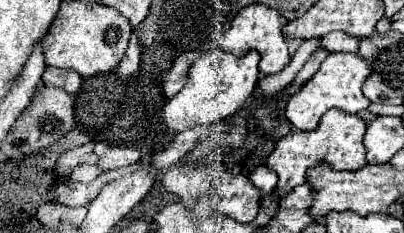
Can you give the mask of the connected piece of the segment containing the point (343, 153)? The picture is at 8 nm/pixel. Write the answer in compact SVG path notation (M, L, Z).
M331 109L331 113L323 115L323 121L319 127L311 133L293 131L293 135L287 135L277 141L275 151L267 157L267 169L275 171L279 181L275 187L275 199L281 201L287 197L287 193L293 191L293 187L303 185L307 181L309 169L317 167L319 163L327 163L333 171L357 171L365 161L363 153L363 135L365 135L365 121L357 115L343 113L339 109Z

